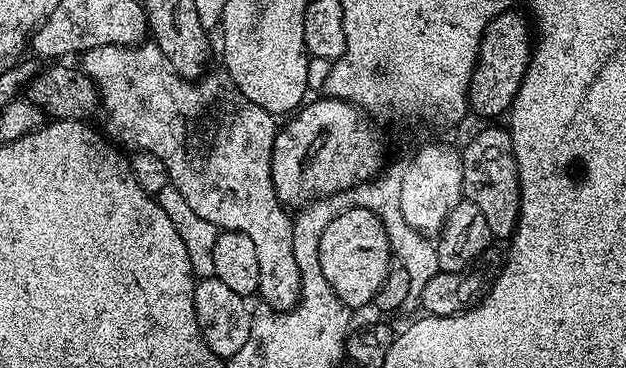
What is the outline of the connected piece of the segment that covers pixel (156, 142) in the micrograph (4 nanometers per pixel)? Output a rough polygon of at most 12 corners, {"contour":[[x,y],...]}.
{"contour":[[152,40],[97,46],[105,133],[160,156],[260,298],[302,294],[276,196],[275,115],[225,69],[181,78]]}

